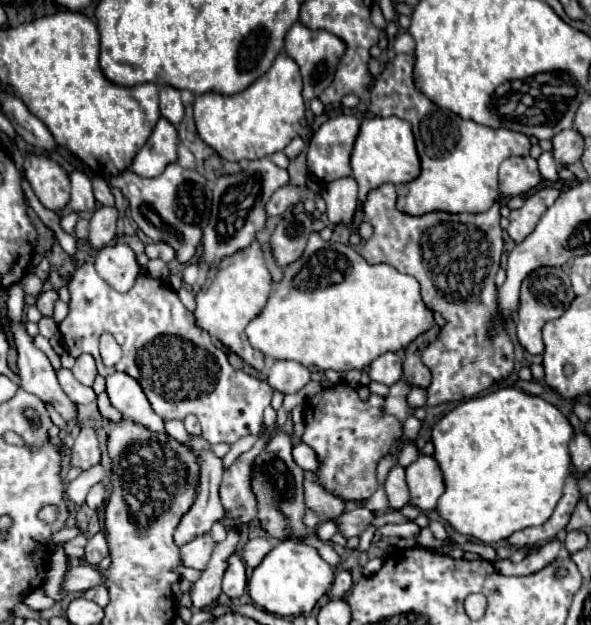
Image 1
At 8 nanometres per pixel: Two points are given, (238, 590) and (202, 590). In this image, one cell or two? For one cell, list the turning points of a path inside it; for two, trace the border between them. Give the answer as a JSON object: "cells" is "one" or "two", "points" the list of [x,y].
{"cells":"two","points":[[222,593],[221,585],[224,577],[224,572],[228,567],[228,558],[235,551],[238,550]]}

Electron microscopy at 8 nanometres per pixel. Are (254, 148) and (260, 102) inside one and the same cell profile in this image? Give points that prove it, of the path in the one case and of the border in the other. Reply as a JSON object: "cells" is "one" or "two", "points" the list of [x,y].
{"cells":"one","points":[[246,134]]}

